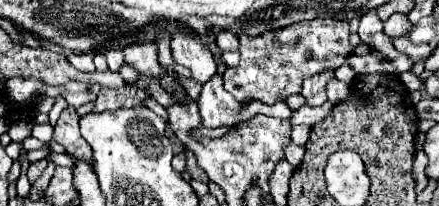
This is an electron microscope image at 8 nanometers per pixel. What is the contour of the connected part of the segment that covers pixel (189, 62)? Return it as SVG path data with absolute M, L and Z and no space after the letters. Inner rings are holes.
M178 30L172 34L172 56L176 64L192 70L192 78L200 84L208 82L216 74L216 62L208 46L188 30Z

